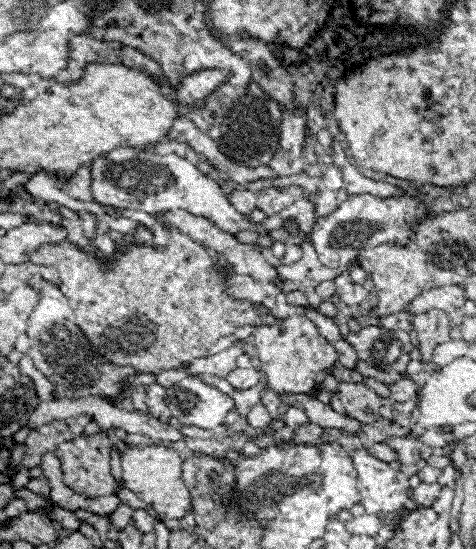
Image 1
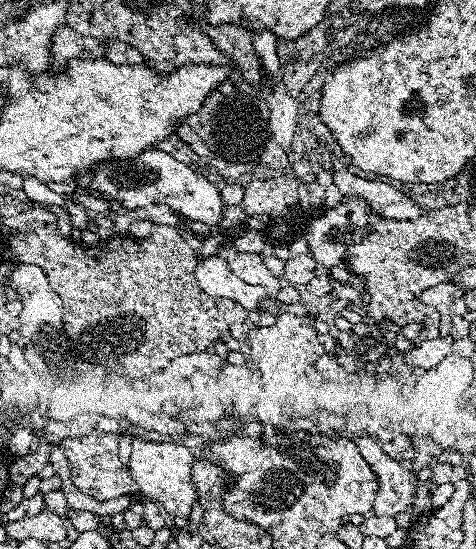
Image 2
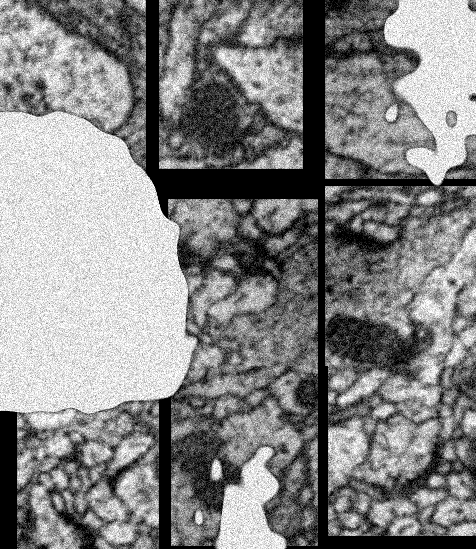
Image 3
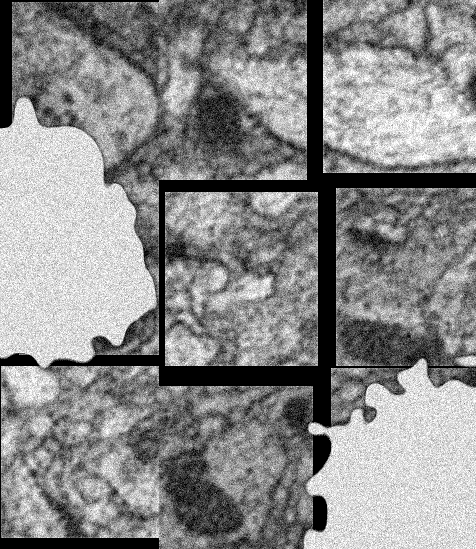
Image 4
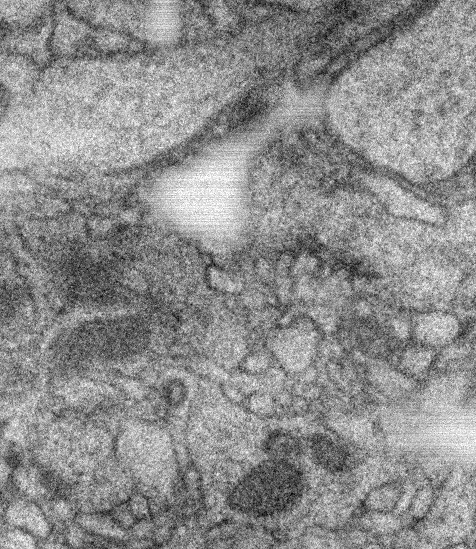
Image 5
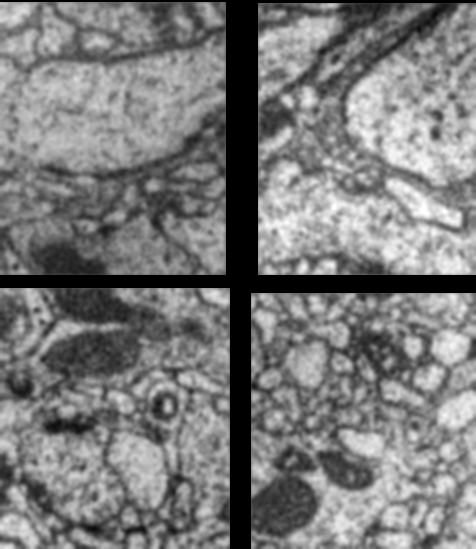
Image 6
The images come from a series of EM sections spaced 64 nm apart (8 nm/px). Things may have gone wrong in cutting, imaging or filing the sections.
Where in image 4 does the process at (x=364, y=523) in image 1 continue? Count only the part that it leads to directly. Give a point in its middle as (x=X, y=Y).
(x=96, y=514)

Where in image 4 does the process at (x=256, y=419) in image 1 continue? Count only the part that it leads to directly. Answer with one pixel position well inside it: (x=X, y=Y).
(x=212, y=424)

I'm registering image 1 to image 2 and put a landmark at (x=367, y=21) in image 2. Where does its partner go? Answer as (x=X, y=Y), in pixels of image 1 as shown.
(x=377, y=22)

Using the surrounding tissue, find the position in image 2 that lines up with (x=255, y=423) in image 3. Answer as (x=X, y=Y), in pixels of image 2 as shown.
(x=243, y=427)

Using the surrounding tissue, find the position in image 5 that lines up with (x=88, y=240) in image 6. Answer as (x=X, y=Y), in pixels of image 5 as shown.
(x=100, y=238)

